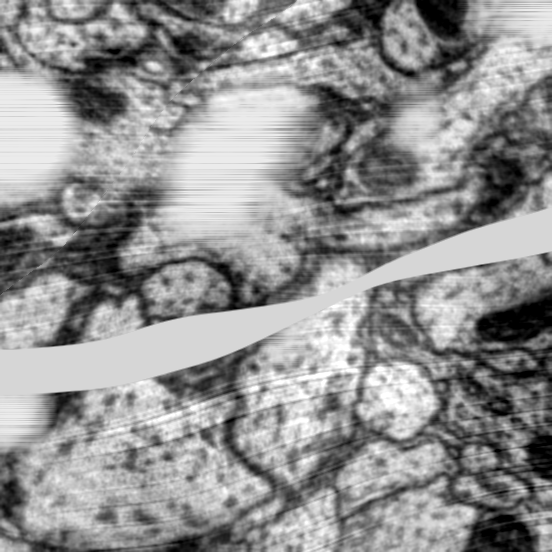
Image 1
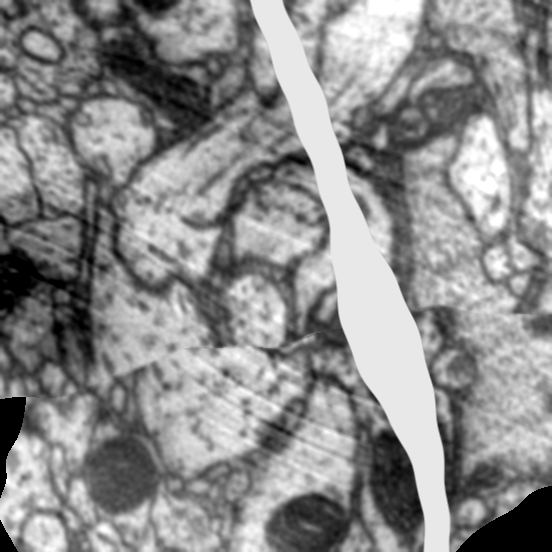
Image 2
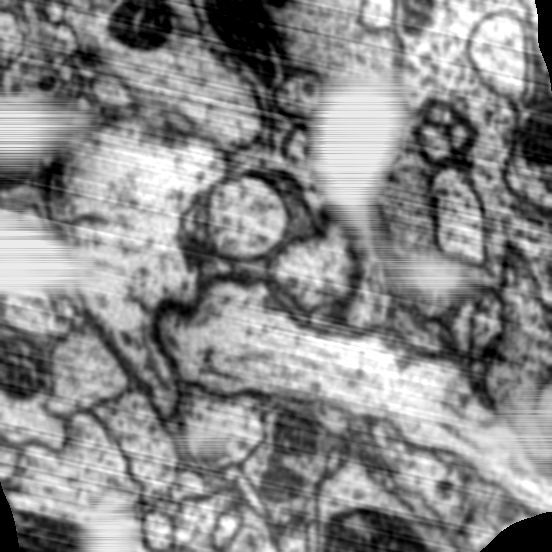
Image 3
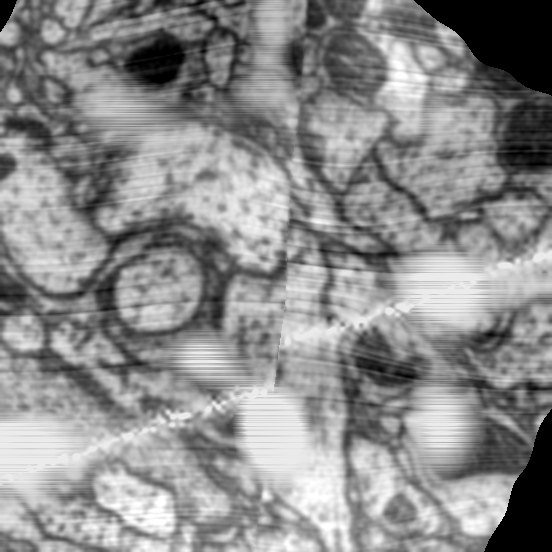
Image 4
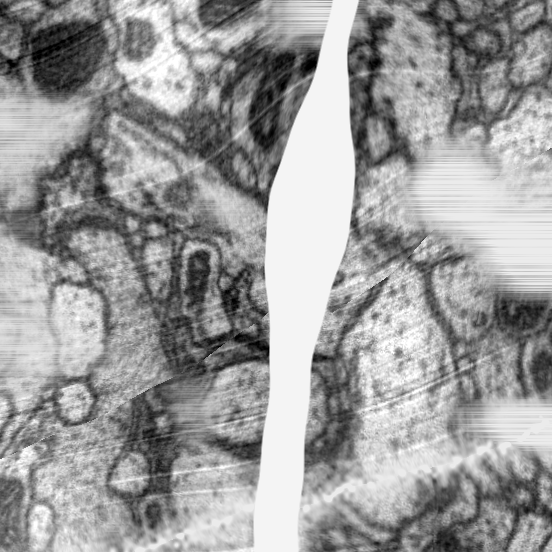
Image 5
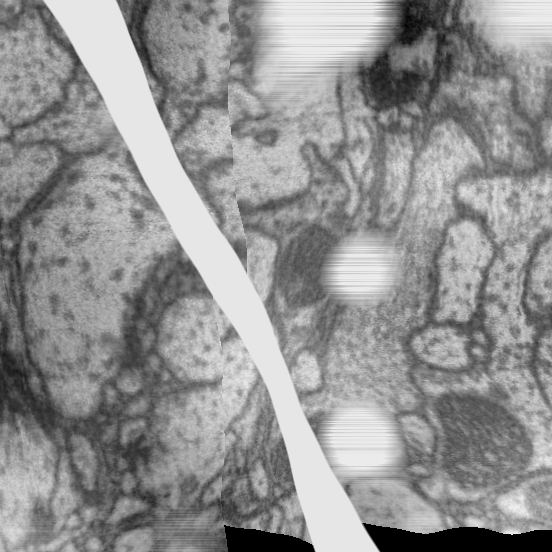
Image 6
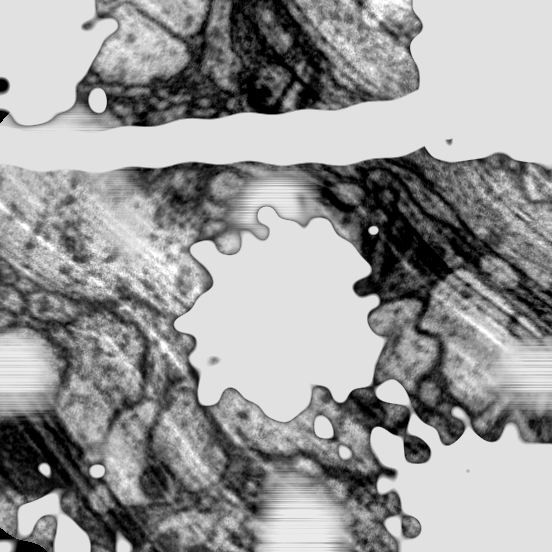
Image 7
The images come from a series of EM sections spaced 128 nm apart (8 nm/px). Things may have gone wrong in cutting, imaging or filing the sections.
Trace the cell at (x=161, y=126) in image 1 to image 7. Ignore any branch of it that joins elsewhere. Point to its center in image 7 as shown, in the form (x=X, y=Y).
(x=548, y=186)

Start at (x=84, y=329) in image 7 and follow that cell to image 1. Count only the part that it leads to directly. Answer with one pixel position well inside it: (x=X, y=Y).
(x=417, y=537)

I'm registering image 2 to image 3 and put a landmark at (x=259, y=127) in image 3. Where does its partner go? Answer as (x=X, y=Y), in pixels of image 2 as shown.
(x=340, y=380)

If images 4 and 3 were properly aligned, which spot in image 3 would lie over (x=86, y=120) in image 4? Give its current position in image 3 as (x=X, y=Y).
(x=73, y=95)

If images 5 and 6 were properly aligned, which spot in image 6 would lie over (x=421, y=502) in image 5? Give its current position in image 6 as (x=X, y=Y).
(x=39, y=377)

